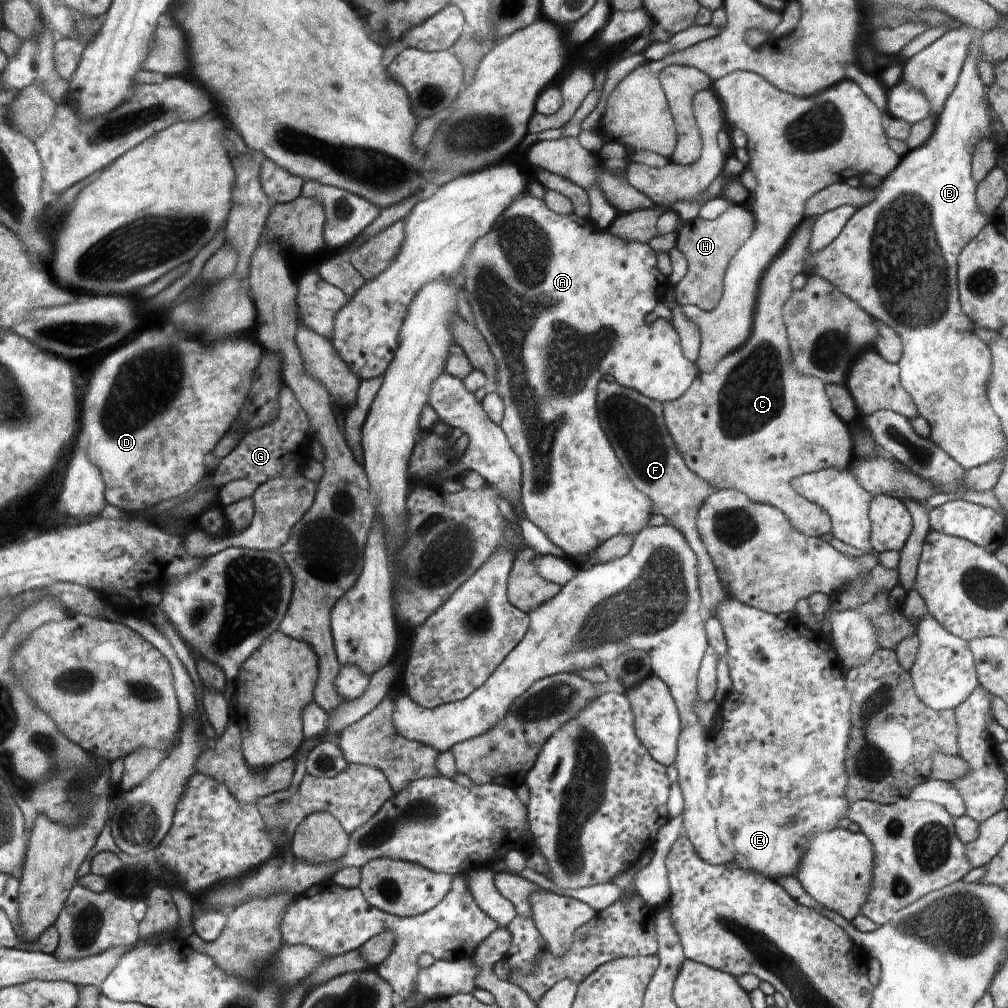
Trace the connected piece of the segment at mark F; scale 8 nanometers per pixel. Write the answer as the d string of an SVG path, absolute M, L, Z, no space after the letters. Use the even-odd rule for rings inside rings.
M600 382L598 387L598 412L599 421L602 422L603 429L607 437L610 438L611 445L614 446L615 453L618 454L623 468L627 470L627 476L636 489L648 496L652 500L652 515L662 515L668 524L675 525L684 534L686 542L694 552L697 560L699 589L703 592L703 606L709 617L714 617L714 612L718 604L726 597L722 589L716 568L712 558L708 555L698 533L697 517L704 502L716 491L712 484L708 484L704 478L700 478L691 472L680 456L672 436L665 424L663 414L663 404L646 398L632 388L624 388L617 382Z

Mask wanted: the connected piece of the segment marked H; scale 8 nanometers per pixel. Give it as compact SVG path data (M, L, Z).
M732 204L726 212L722 212L714 220L702 220L697 217L685 221L680 232L677 232L677 248L687 259L688 272L674 287L673 300L681 306L698 306L706 312L717 308L724 291L722 278L726 275L736 252L751 239L755 228L754 214L748 210L746 204Z

